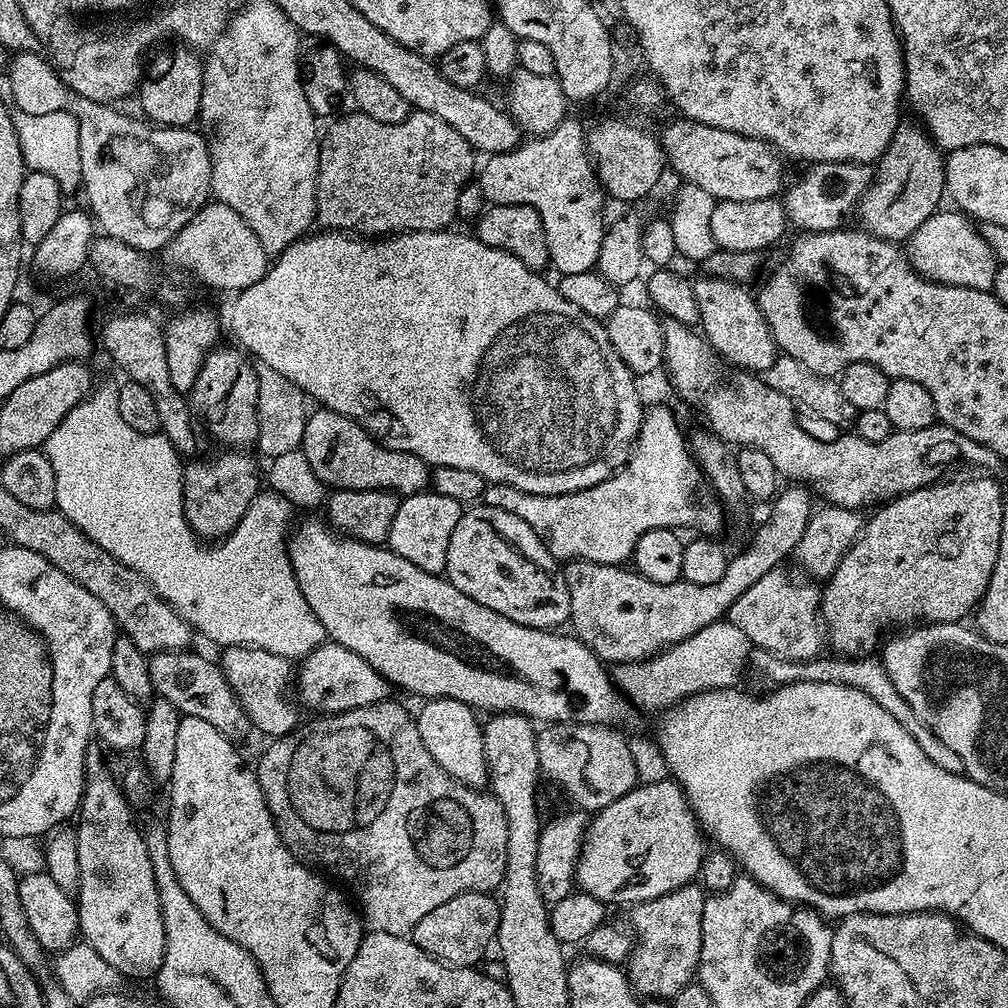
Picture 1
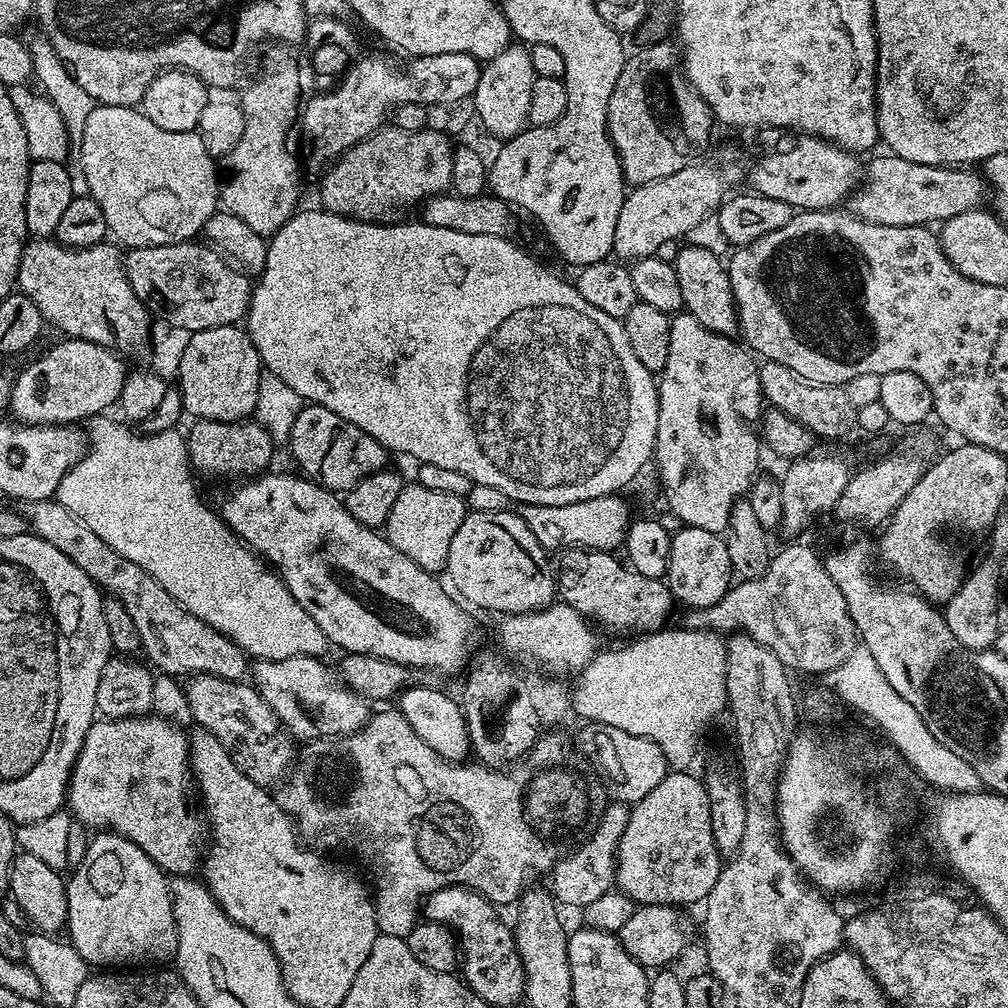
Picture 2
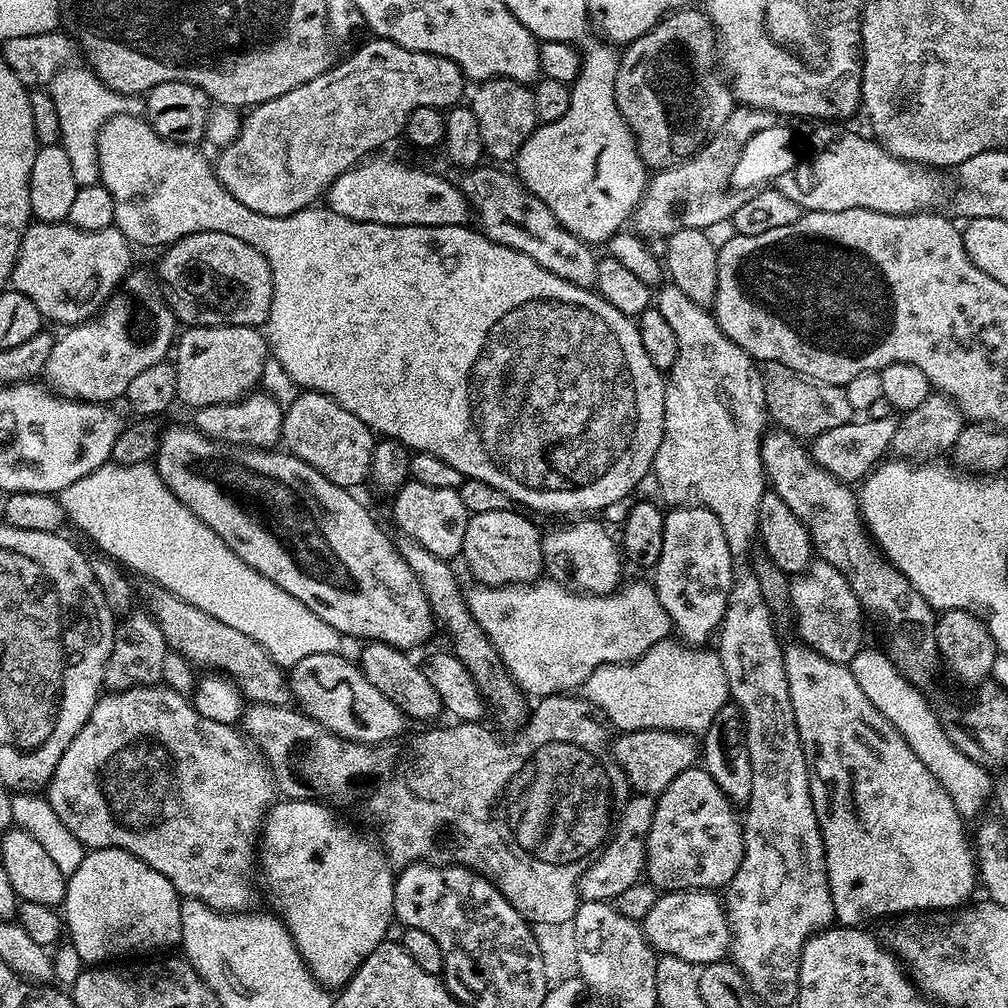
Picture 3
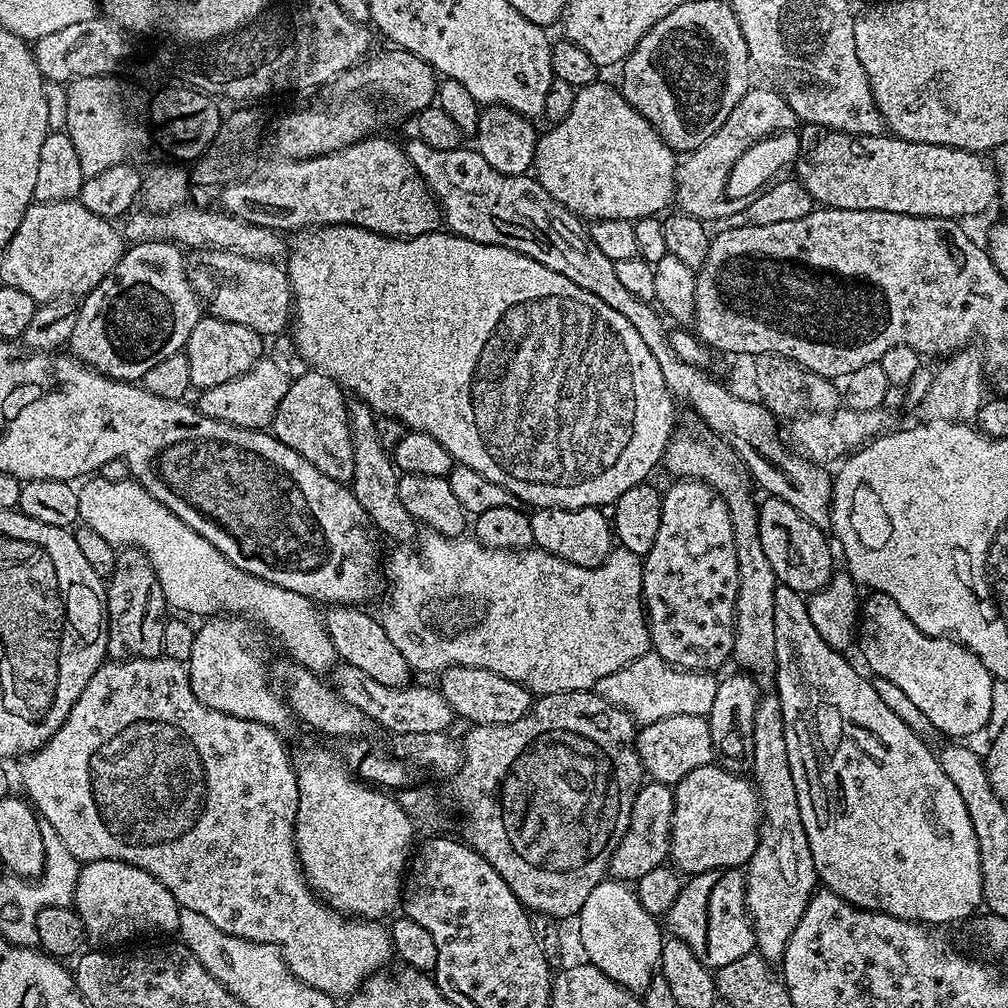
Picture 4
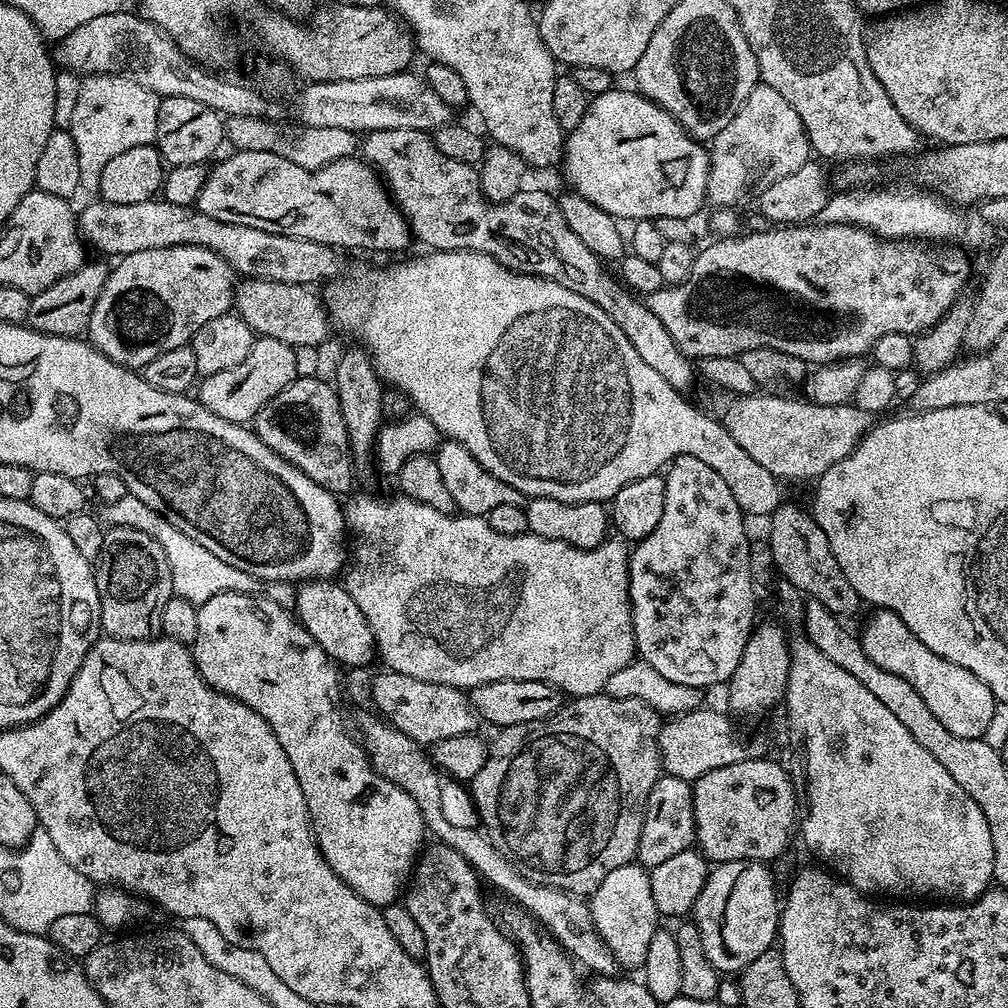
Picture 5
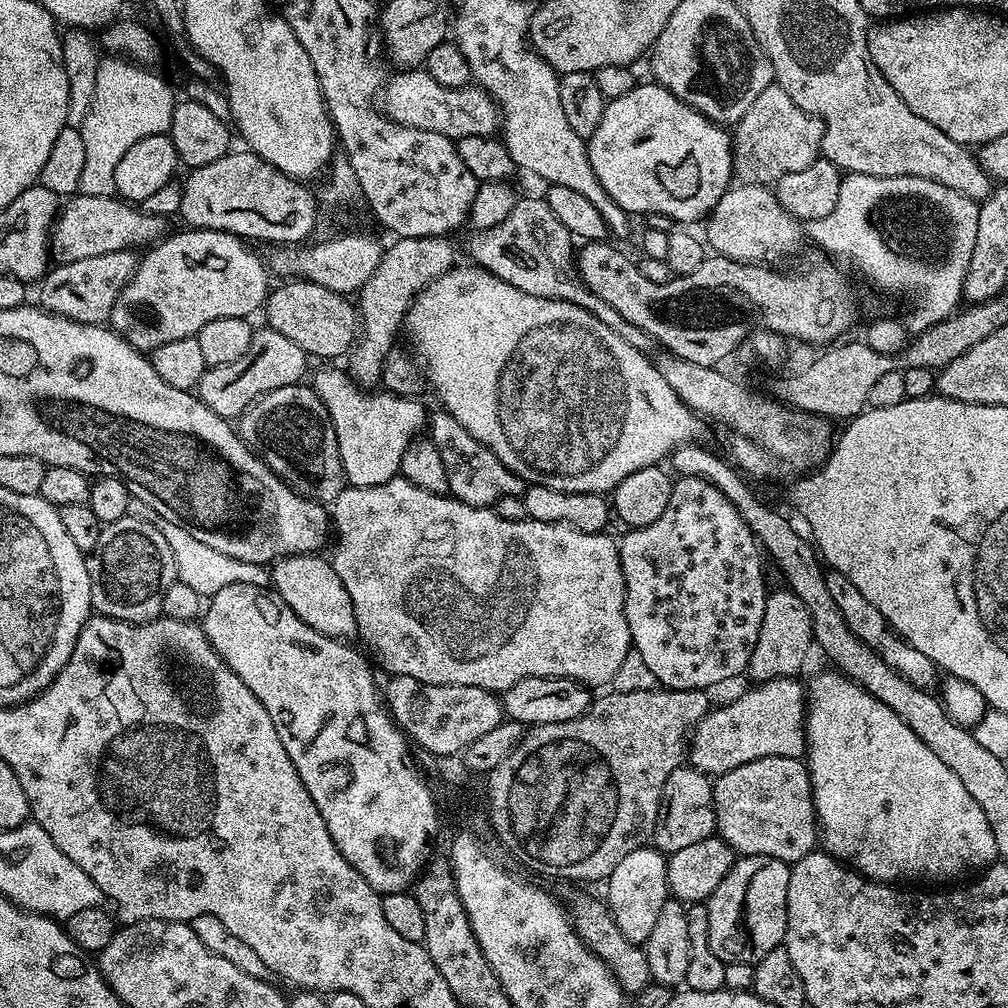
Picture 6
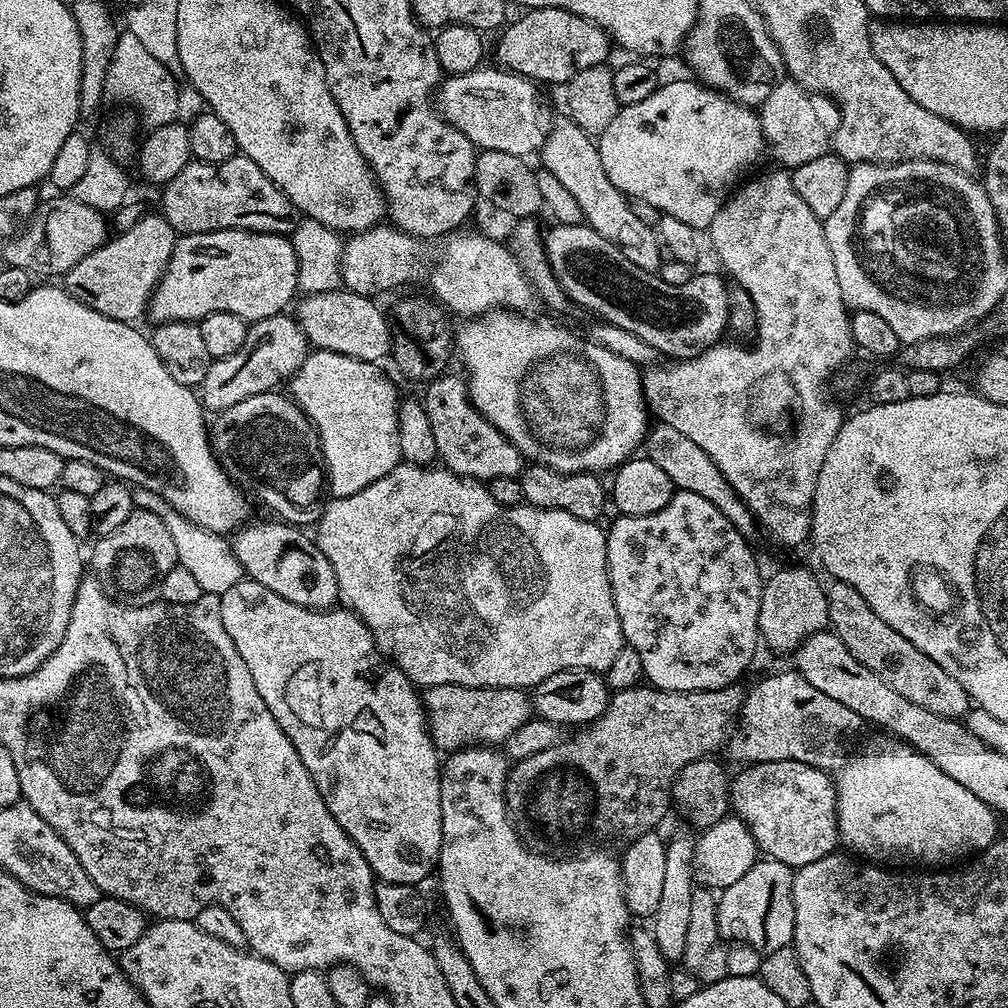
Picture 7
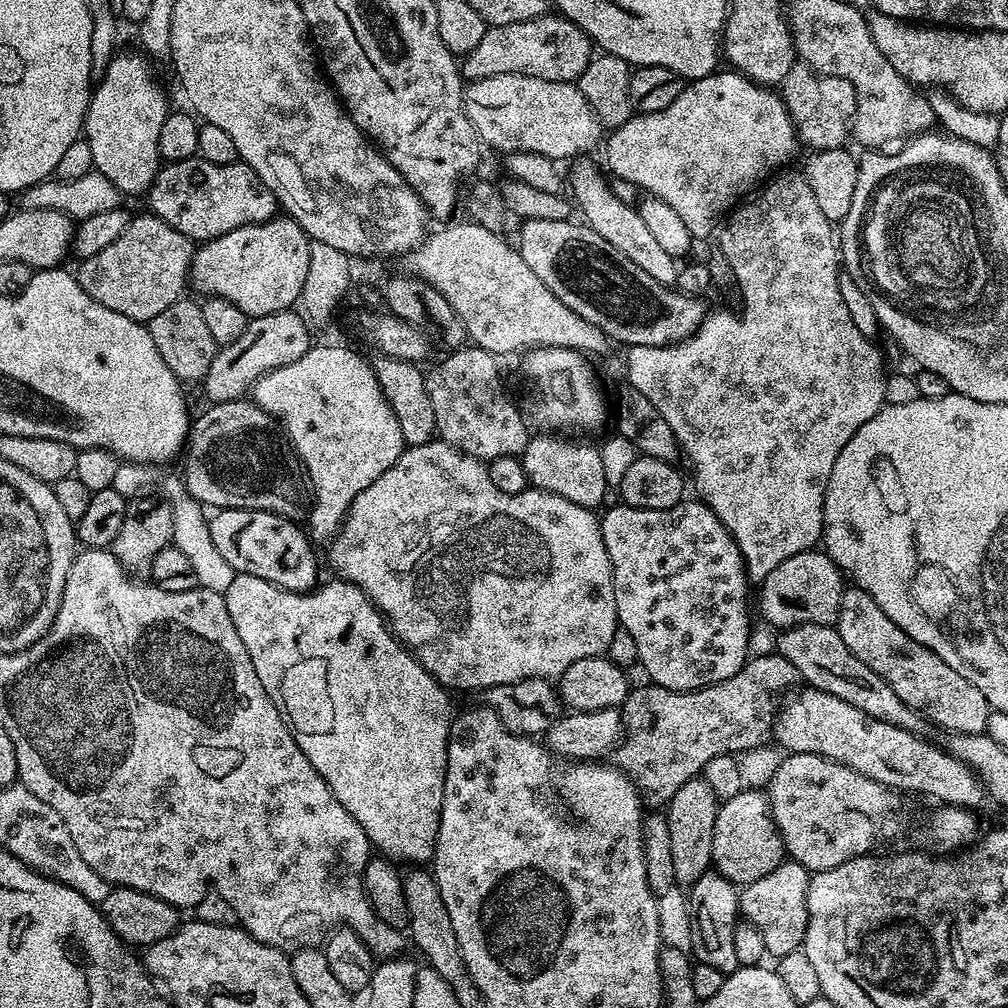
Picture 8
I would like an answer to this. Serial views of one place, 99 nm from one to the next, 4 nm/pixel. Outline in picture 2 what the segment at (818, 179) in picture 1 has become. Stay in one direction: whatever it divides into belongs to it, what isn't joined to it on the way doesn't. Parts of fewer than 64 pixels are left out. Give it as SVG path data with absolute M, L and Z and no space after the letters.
M883 155L866 164L862 183L848 197L846 208L851 215L878 226L936 226L985 203L986 181L971 167L919 164L906 162L901 156Z

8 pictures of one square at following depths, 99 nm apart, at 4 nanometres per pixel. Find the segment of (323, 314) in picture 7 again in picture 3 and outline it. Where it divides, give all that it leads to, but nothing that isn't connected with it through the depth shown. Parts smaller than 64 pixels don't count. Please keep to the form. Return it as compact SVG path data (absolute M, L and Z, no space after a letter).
M199 232L175 240L160 254L154 276L181 325L267 325L272 301L270 266L264 255L242 238L225 232Z

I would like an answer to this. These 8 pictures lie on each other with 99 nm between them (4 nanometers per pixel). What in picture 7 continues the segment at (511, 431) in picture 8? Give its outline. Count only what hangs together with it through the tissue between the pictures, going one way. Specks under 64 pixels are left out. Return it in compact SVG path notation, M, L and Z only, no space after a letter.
M441 374L435 380L427 381L428 388L422 395L422 403L426 410L426 418L430 418L430 431L434 433L434 442L438 445L436 451L439 463L449 472L465 476L467 480L487 482L496 478L517 478L526 467L524 455L517 450L504 435L487 420L472 404L468 395L468 381L463 375L448 376Z

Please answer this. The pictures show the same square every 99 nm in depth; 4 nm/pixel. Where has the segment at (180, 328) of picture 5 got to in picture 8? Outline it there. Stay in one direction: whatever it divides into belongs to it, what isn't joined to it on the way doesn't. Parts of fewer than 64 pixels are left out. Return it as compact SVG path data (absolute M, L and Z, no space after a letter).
M286 225L239 228L205 239L192 254L191 287L196 287L201 297L217 296L234 302L250 318L289 311L299 301L306 270L310 269L310 240Z

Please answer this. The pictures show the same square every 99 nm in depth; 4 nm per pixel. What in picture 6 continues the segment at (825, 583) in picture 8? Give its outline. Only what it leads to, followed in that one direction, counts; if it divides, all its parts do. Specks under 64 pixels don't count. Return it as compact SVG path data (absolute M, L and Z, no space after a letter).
M790 590L784 592L768 592L768 601L766 602L766 610L762 614L762 630L758 630L758 642L754 642L754 650L750 654L750 662L748 663L747 675L752 675L756 682L767 682L777 679L781 676L799 677L801 674L800 667L804 664L804 659L808 656L808 651L813 651L814 641L812 639L812 623L810 622L810 614L808 607L802 602L802 598L798 598L798 594L794 594Z

